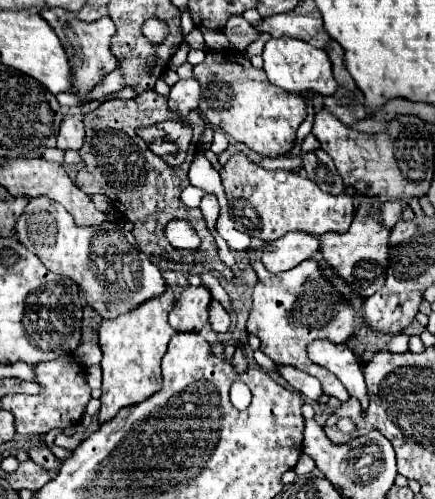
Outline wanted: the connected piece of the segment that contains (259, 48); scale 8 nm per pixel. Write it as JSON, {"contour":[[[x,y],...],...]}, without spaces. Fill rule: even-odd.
{"contour":[[[262,33],[260,34],[260,36],[258,37],[258,39],[256,41],[254,41],[253,43],[251,43],[243,52],[243,54],[245,56],[247,56],[248,58],[251,58],[255,55],[261,55],[265,46],[265,43],[271,39],[271,35],[268,33]]]}

